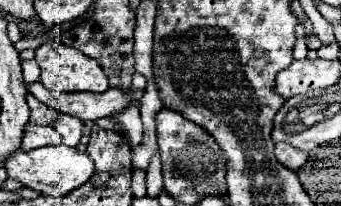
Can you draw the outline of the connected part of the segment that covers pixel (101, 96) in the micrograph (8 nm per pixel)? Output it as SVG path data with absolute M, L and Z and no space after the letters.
M42 82L26 84L26 90L38 98L42 104L50 106L54 112L64 112L76 116L84 122L98 120L124 110L130 104L130 96L118 88L108 88L108 92L66 92L58 94L44 88Z

